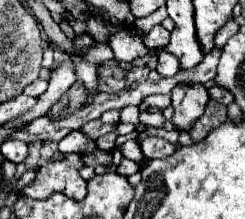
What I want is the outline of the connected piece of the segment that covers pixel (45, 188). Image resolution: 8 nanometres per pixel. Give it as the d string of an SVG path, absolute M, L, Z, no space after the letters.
M69 153L55 163L45 163L39 167L35 181L21 193L33 199L47 199L51 193L59 191L81 201L87 195L87 181L79 173L81 167L85 167L85 163L77 153Z

